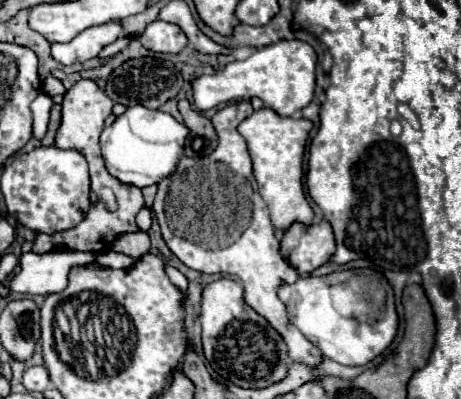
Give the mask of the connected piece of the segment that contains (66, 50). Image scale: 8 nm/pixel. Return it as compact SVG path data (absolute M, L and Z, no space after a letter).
M106 22L100 26L90 26L88 30L80 32L72 42L66 44L50 44L50 56L62 64L86 62L96 58L98 52L118 40L122 34L122 26L118 22Z

